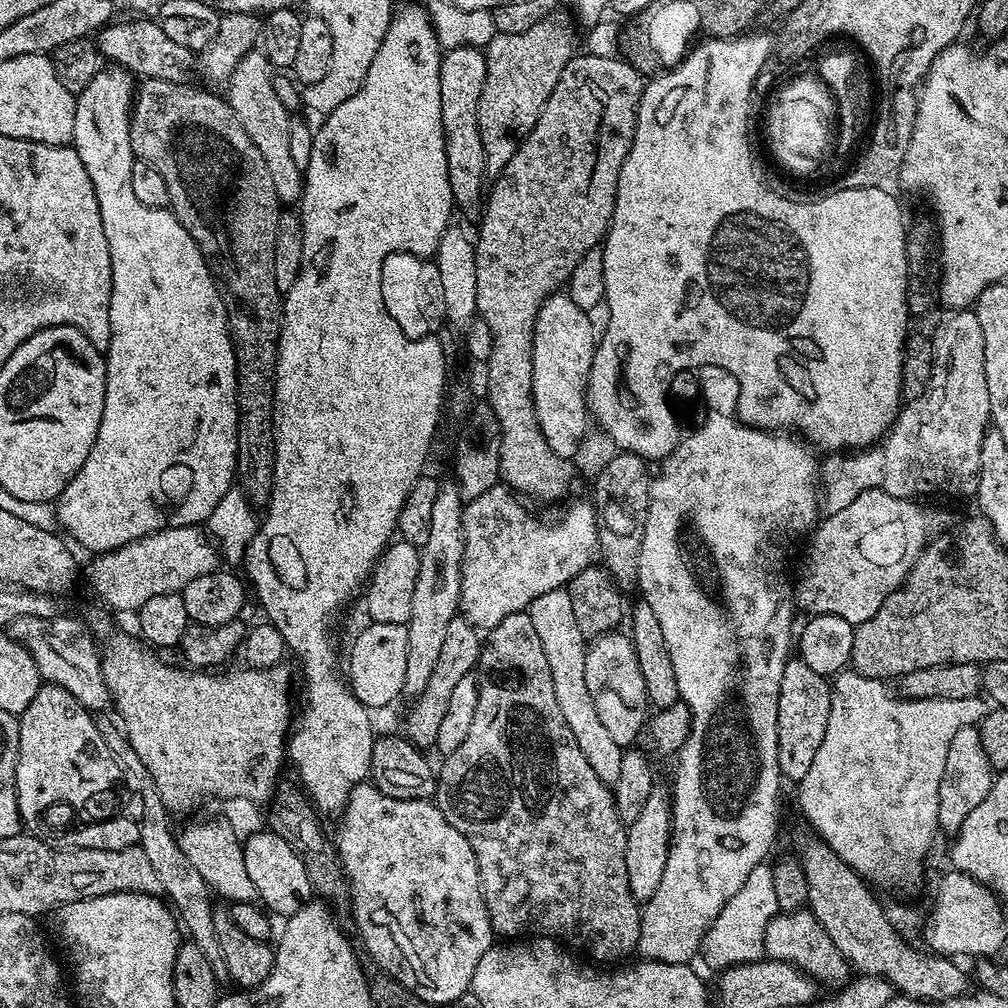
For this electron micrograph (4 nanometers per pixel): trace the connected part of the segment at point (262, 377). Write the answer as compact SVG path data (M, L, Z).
M149 80L135 89L132 102L132 125L130 126L130 146L132 155L137 160L146 162L162 174L166 182L166 191L170 193L168 208L182 222L186 234L194 238L198 250L203 254L204 261L208 263L208 269L212 272L212 278L216 281L216 287L220 290L220 296L224 299L224 309L228 315L228 336L232 340L232 349L236 359L236 409L238 410L238 446L236 447L236 480L239 487L243 488L245 496L252 501L253 505L267 505L272 497L272 479L274 478L274 458L276 457L276 427L272 424L274 414L274 394L276 393L276 359L278 358L278 346L280 345L280 322L284 315L282 303L282 285L274 282L274 274L278 270L278 262L274 258L274 238L278 230L278 218L282 211L282 205L278 194L274 194L274 182L270 182L270 174L266 171L266 162L262 162L262 154L250 142L250 134L238 122L234 110L228 105L223 95L211 96L200 88L191 88L191 83L177 82L174 80Z

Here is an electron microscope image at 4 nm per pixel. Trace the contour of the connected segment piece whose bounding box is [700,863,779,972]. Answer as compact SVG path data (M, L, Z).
M759 864L750 872L742 889L730 898L719 912L718 918L708 928L701 944L700 958L714 972L721 972L734 965L749 964L763 957L766 926L779 913L775 897L771 865Z

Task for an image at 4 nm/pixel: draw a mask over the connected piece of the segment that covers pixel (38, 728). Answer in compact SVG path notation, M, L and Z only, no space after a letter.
M45 683L34 694L34 702L18 718L18 762L16 763L16 797L20 811L20 823L31 835L46 840L48 826L48 802L54 798L54 784L58 784L68 770L72 776L78 774L78 766L90 762L98 752L107 750L106 742L96 725L93 713L82 707L78 698L58 686Z

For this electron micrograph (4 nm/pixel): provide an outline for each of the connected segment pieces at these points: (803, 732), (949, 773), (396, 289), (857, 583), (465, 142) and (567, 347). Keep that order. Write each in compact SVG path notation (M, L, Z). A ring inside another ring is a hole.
M789 658L782 670L782 686L778 690L778 766L785 781L798 782L806 778L806 773L818 754L818 746L822 746L822 738L826 738L826 722L830 722L831 701L832 685L829 677L810 670L810 666L806 666L806 662L799 658Z
M973 726L958 730L950 741L950 750L946 750L946 770L942 770L942 782L938 786L938 822L941 833L959 832L962 822L970 818L970 813L978 807L978 802L986 798L992 789L994 770L982 750L982 738L979 727Z
M406 250L390 254L382 262L380 293L390 318L394 318L412 340L433 335L444 320L442 278L438 278L438 270L431 259L415 256Z
M878 487L858 494L858 498L854 498L846 510L827 513L807 537L804 569L800 572L800 581L794 584L795 607L799 611L801 608L804 614L814 616L834 614L838 618L846 618L846 622L854 626L874 618L888 595L908 577L908 571L915 566L925 544L940 530L935 528L944 524L942 513L932 513L928 508L920 509L920 506L915 500L894 498L894 494L886 494L883 487Z
M477 47L449 48L440 57L440 97L442 98L442 126L446 170L450 178L450 190L457 209L479 221L482 201L486 196L484 151L478 134L478 94L486 82L484 53ZM485 180L485 184L484 184Z
M553 294L547 296L544 303L540 305L540 316L534 322L534 386L532 387L532 397L534 398L534 410L538 414L538 426L542 426L542 434L546 438L546 443L550 446L550 450L554 450L554 454L568 458L575 457L575 452L579 450L580 443L584 440L584 431L588 428L588 420L590 424L590 414L586 409L586 387L589 368L596 353L598 332L592 329L592 320L588 316L591 315L585 309L577 306L567 294Z

